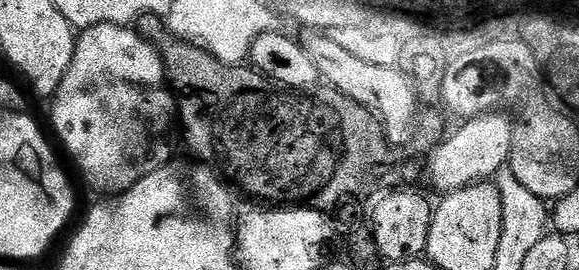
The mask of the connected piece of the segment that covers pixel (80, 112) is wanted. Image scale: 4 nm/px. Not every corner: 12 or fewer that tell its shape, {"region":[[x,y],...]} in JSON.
{"region":[[134,27],[82,29],[51,124],[118,194],[172,163],[177,105]]}

